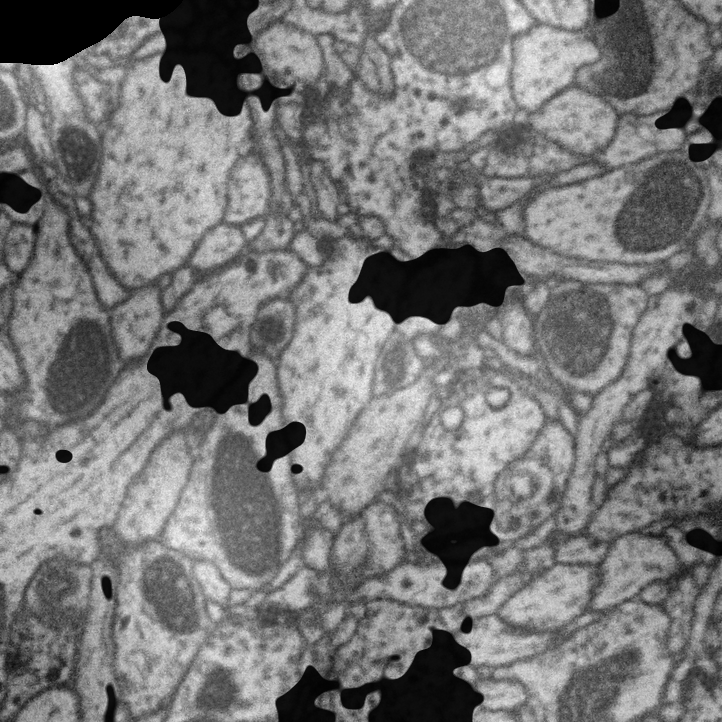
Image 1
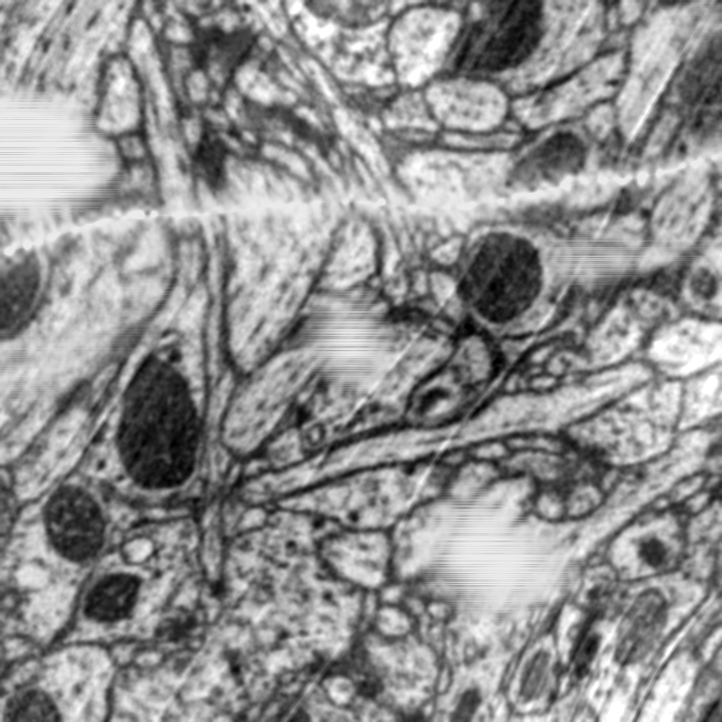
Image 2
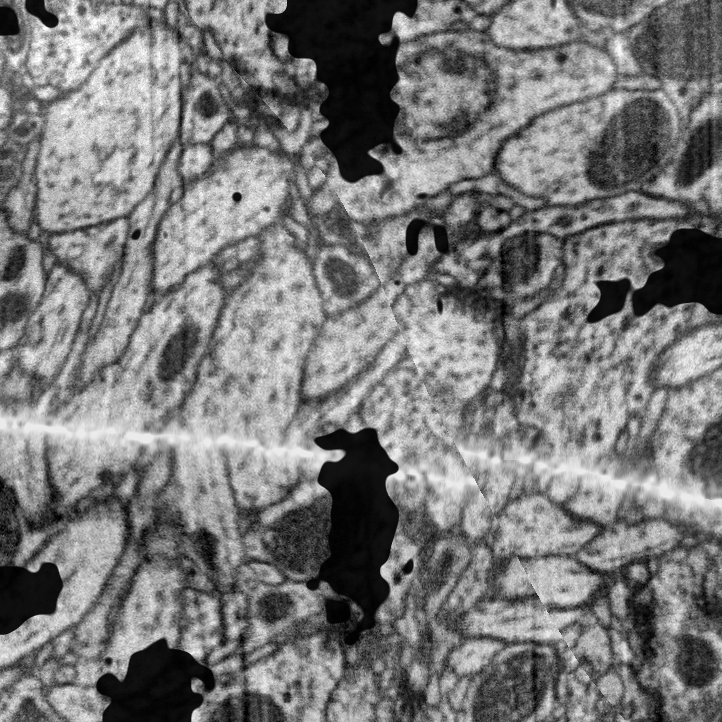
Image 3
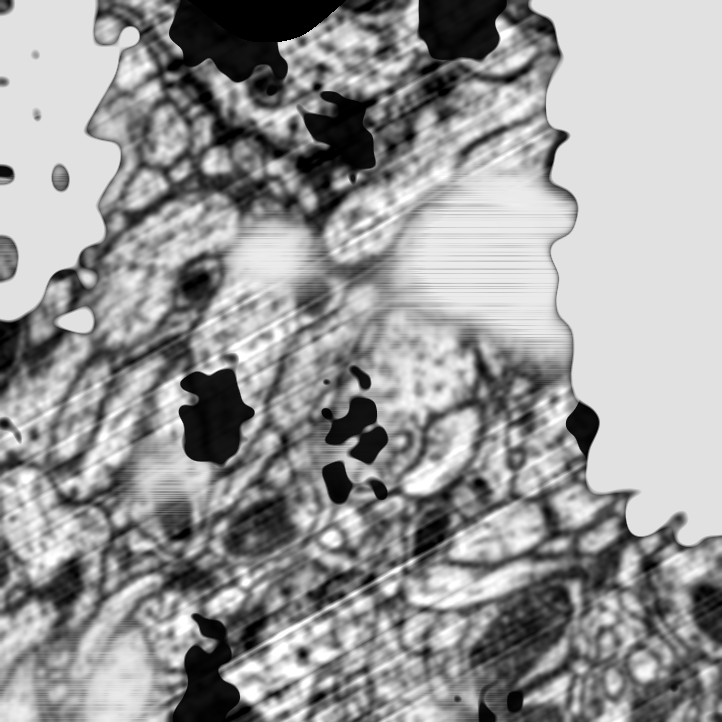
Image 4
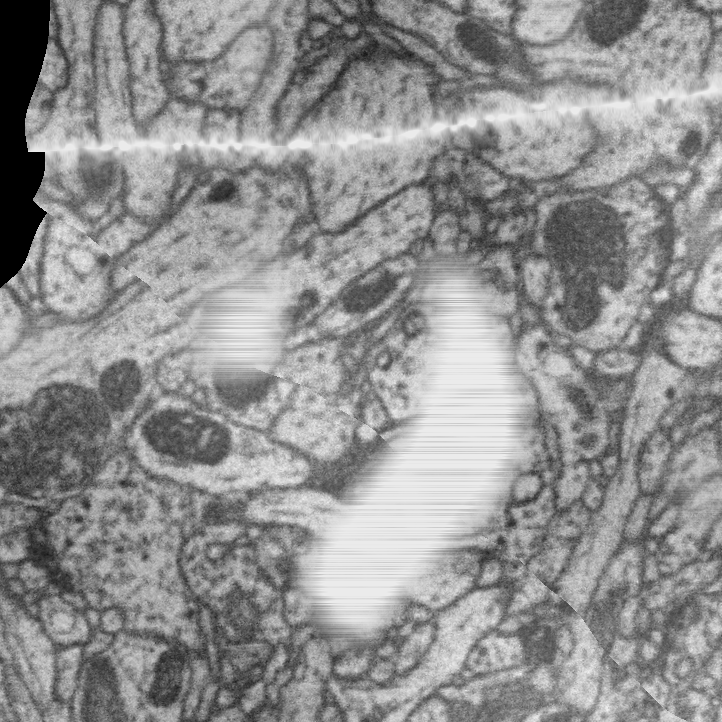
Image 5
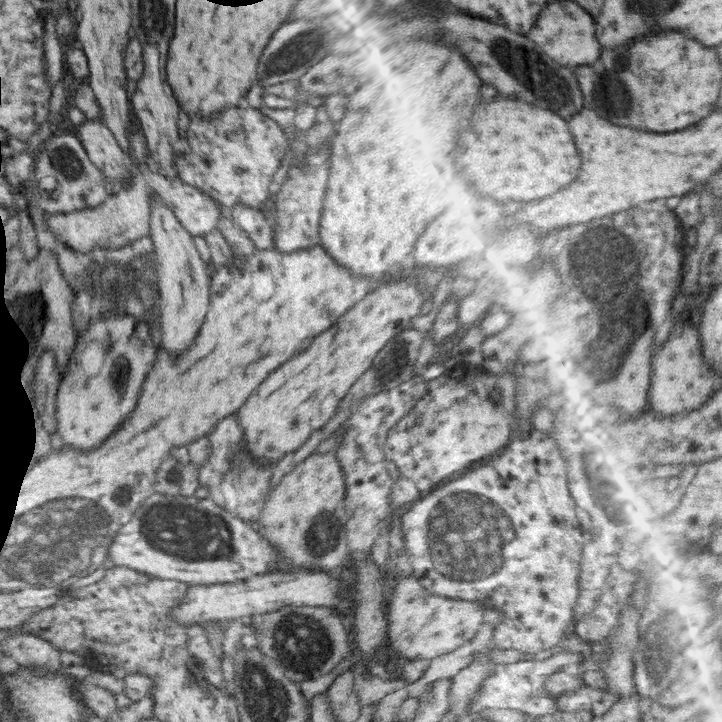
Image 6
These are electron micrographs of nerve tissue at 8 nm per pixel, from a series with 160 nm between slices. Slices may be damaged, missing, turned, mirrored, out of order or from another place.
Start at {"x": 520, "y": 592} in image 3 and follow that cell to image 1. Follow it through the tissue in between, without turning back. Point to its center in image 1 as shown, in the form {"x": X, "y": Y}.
{"x": 546, "y": 605}

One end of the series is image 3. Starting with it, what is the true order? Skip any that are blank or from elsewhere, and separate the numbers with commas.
3, 4, 1, 2, 5, 6

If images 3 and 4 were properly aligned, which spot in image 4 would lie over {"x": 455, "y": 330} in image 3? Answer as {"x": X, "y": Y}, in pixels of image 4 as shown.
{"x": 446, "y": 345}

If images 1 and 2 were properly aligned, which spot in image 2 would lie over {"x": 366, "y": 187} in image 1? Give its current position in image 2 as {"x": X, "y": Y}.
{"x": 257, "y": 117}

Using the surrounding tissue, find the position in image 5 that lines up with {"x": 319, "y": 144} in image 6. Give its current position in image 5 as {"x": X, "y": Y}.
{"x": 318, "y": 65}

